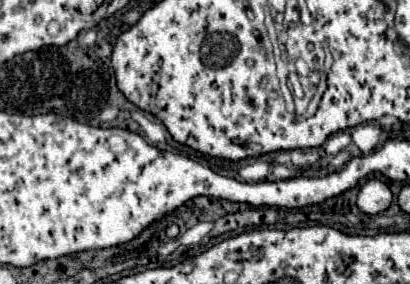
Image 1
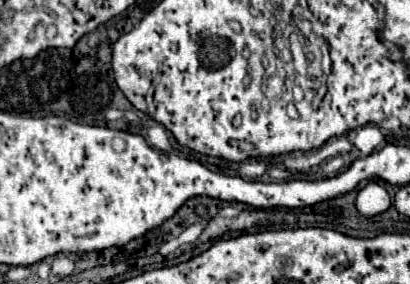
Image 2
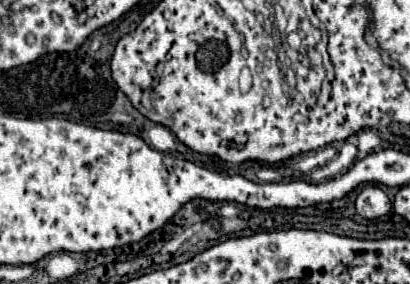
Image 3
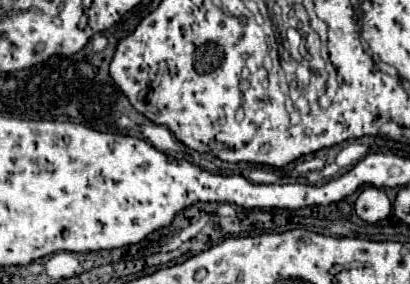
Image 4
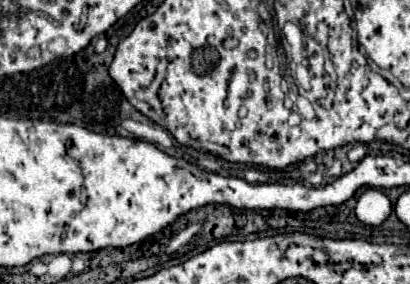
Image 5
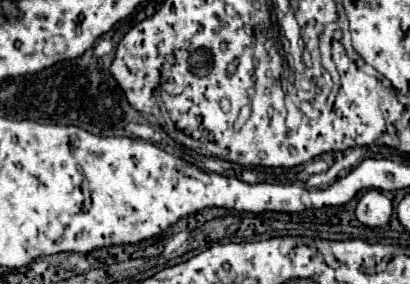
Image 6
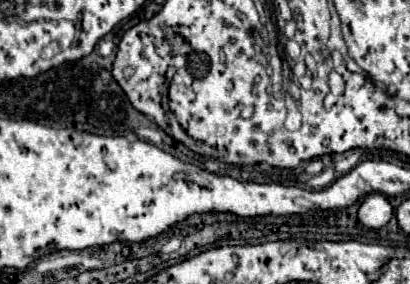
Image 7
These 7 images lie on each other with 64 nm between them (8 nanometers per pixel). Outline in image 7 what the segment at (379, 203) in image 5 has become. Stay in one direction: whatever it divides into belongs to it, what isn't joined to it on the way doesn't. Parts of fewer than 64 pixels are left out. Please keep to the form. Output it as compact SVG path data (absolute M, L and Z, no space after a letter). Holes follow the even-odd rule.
M378 192L368 194L358 208L358 220L368 228L382 228L384 224L390 222L392 214L394 212L388 198Z

